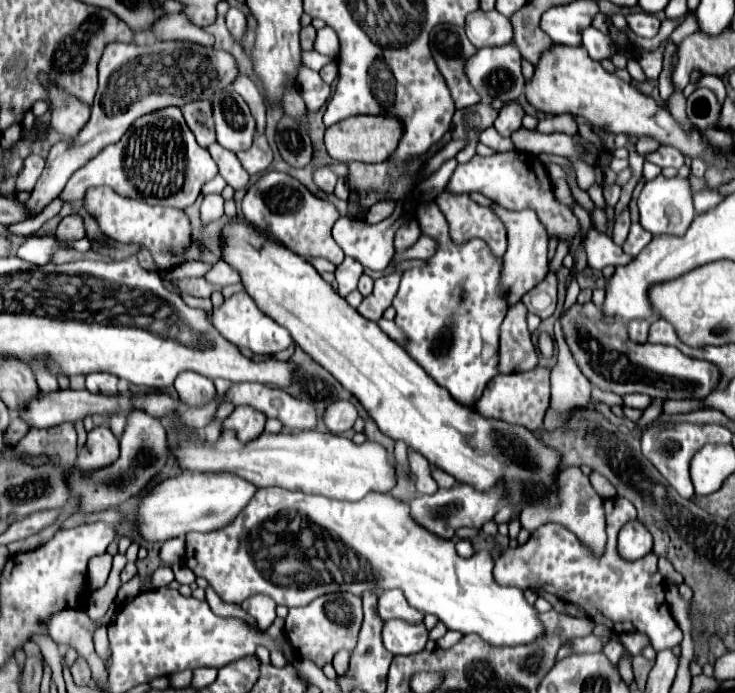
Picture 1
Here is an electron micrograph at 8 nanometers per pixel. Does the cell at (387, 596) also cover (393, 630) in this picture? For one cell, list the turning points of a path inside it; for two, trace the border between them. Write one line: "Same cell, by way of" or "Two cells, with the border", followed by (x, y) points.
Two cells, with the border (385, 622), (392, 619), (401, 619), (411, 624), (424, 624)

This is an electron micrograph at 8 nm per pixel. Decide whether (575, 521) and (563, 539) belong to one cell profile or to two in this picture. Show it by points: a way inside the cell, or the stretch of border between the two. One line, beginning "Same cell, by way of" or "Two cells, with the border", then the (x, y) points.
Two cells, with the border (539, 527), (549, 522), (566, 526), (589, 551)

